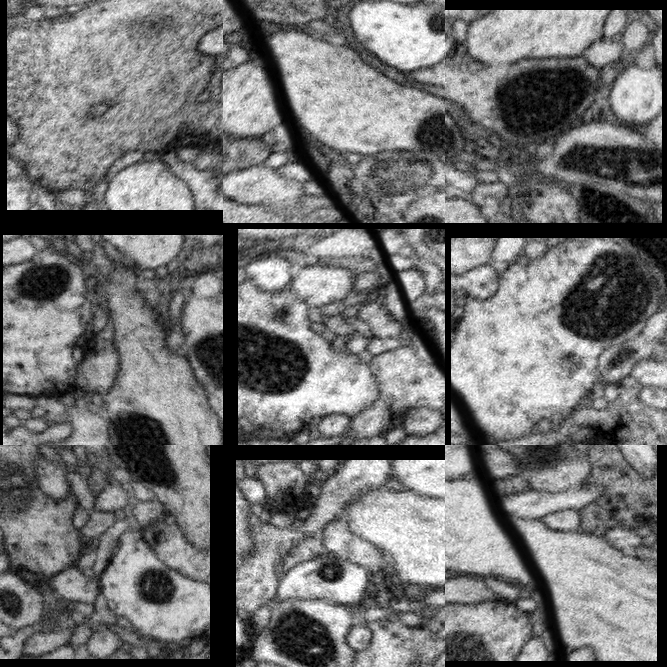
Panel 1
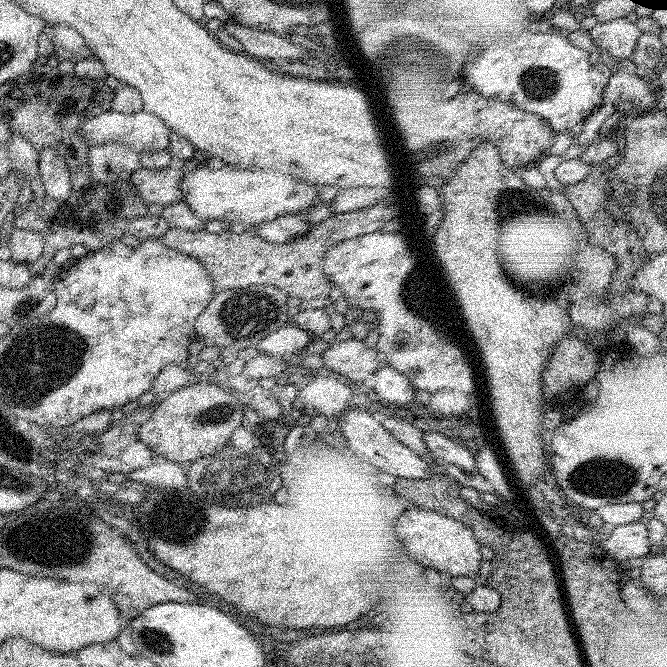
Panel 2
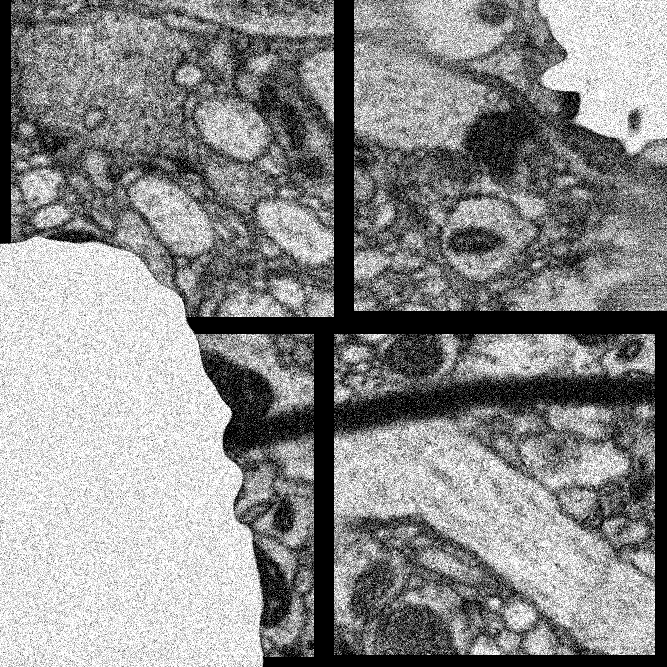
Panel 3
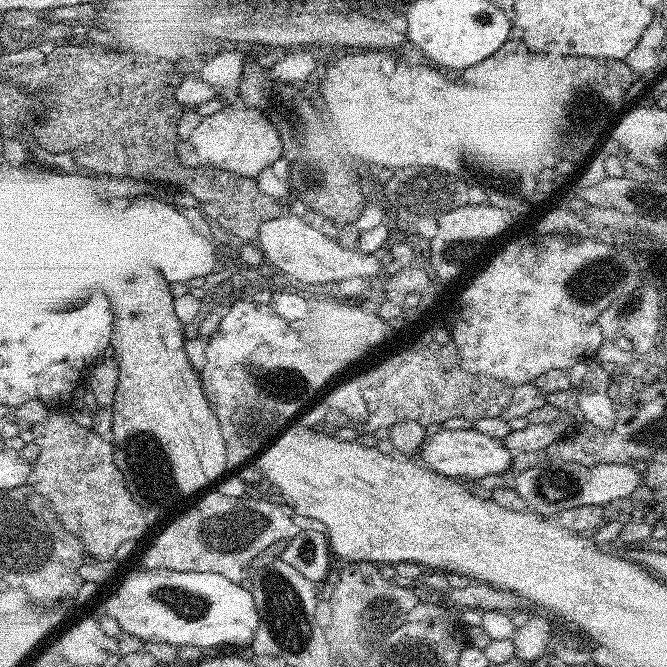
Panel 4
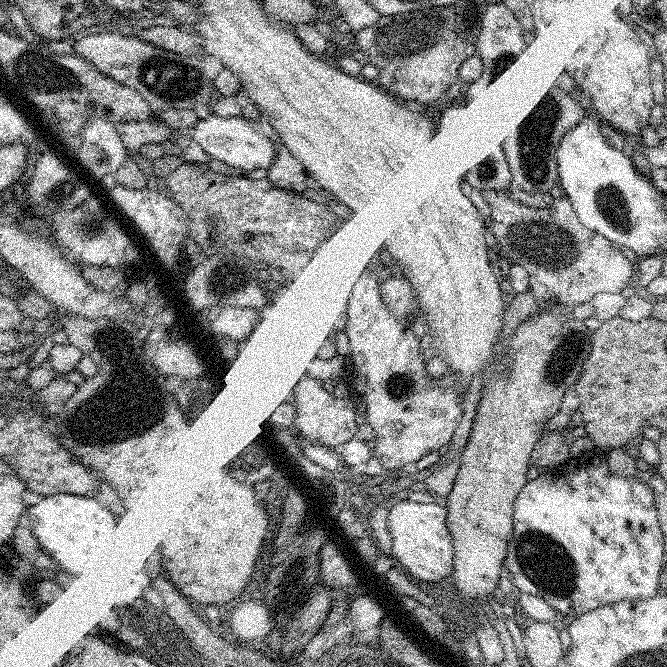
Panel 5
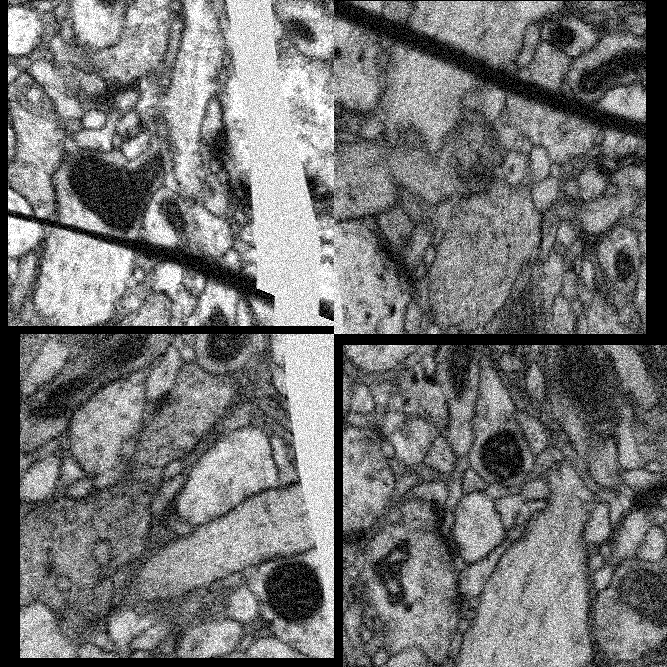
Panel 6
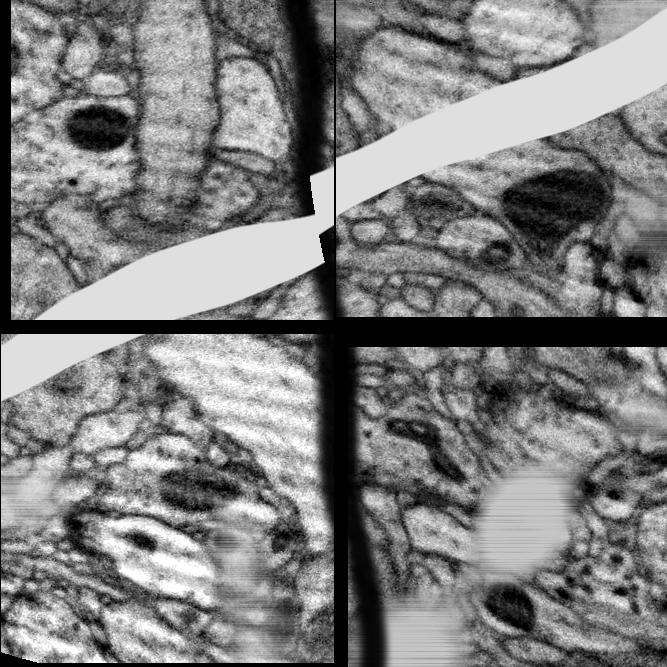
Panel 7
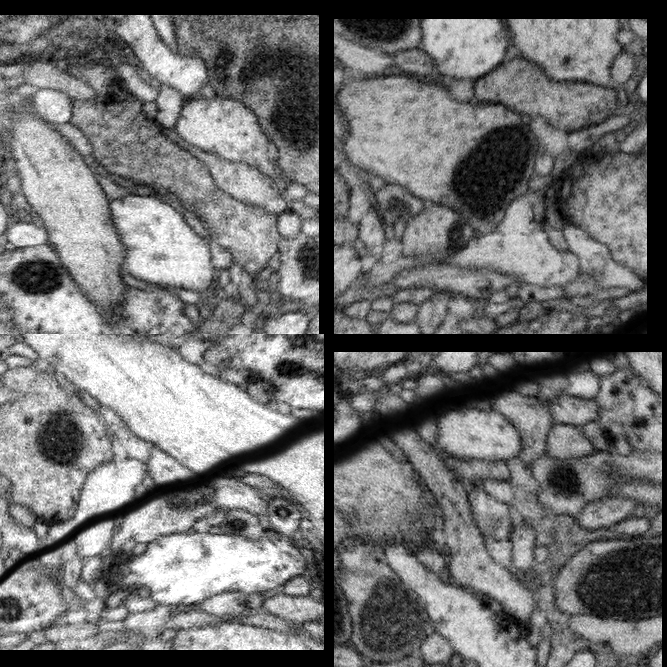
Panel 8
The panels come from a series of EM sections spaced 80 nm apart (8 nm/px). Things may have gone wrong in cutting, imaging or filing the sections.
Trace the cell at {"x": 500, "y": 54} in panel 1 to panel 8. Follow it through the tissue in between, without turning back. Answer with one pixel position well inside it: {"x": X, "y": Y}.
{"x": 562, "y": 26}

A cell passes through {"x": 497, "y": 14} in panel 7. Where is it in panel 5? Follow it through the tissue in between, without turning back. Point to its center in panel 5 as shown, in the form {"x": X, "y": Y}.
{"x": 81, "y": 536}

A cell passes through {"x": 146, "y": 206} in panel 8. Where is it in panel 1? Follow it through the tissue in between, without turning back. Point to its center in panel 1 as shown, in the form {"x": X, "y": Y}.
{"x": 142, "y": 193}

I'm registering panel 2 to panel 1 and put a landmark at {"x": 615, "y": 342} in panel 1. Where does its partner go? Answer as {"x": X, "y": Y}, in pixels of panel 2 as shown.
{"x": 36, "y": 316}

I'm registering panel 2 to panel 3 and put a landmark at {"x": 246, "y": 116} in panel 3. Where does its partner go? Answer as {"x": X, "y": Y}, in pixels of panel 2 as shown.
{"x": 421, "y": 554}

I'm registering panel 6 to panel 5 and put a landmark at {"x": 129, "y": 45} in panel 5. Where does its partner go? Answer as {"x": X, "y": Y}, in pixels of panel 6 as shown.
{"x": 511, "y": 418}

